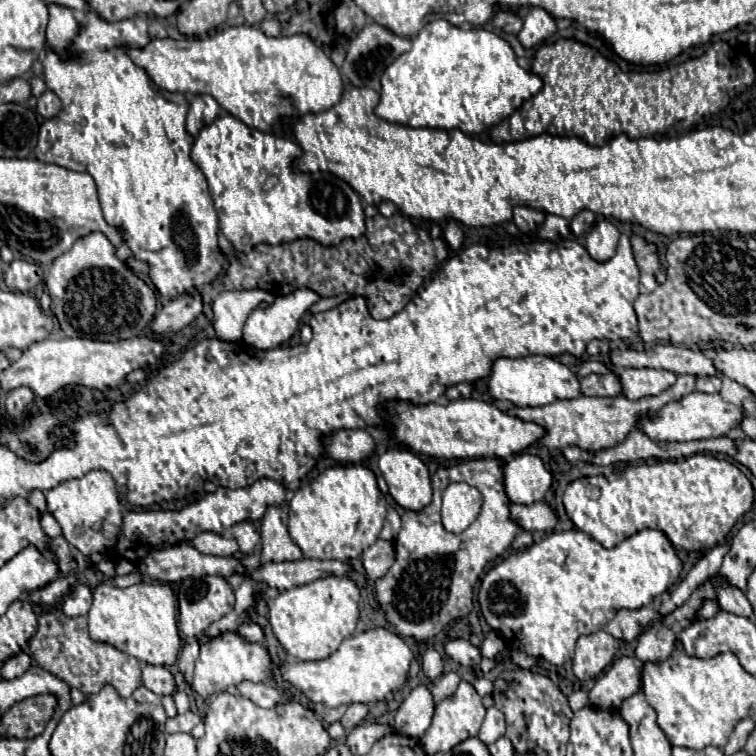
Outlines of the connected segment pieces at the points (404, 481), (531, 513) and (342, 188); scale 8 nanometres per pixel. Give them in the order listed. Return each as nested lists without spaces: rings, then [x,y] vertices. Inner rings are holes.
[[[392,448],[380,456],[380,472],[390,496],[406,510],[420,512],[432,502],[430,474],[424,462],[410,450]]]
[[[510,504],[512,520],[528,532],[552,532],[556,526],[556,516],[548,504]]]
[[[230,114],[220,116],[214,124],[200,130],[192,146],[192,160],[208,180],[220,218],[220,230],[232,242],[236,252],[250,252],[258,244],[276,246],[302,238],[312,238],[322,246],[338,246],[344,238],[360,238],[364,234],[366,226],[360,196],[344,180],[332,174],[294,174],[290,164],[298,156],[300,146],[294,144],[294,140],[248,128]]]

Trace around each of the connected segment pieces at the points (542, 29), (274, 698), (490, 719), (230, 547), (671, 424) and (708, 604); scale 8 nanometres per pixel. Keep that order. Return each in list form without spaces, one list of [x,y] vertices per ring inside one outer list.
[[[530,8],[524,16],[524,26],[518,34],[520,44],[530,50],[546,42],[556,32],[556,20],[544,8]]]
[[[244,682],[238,684],[238,690],[244,698],[252,700],[254,704],[258,704],[260,708],[276,708],[280,704],[280,694],[276,688],[272,688],[270,684],[254,684],[254,682]]]
[[[494,706],[488,708],[478,738],[480,738],[484,744],[492,744],[492,740],[498,740],[498,738],[504,736],[504,730],[506,730],[504,714],[502,714],[498,708],[494,708]]]
[[[200,532],[192,542],[190,542],[198,552],[210,554],[210,556],[224,556],[230,558],[238,552],[238,544],[230,536],[222,536],[216,532]]]
[[[692,392],[678,402],[666,404],[656,416],[640,420],[640,430],[656,442],[688,442],[688,440],[706,440],[728,436],[732,428],[736,428],[744,418],[744,410],[730,402],[724,402],[720,394],[702,394]]]
[[[708,598],[708,600],[702,602],[700,610],[696,612],[696,620],[708,620],[708,618],[714,618],[718,612],[720,612],[718,602],[716,602],[714,598]]]

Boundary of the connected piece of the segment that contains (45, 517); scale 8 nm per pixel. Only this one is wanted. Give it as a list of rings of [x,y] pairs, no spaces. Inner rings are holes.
[[[44,512],[42,514],[42,530],[48,534],[48,536],[60,536],[62,530],[60,530],[60,524],[54,520],[54,516],[50,512]]]

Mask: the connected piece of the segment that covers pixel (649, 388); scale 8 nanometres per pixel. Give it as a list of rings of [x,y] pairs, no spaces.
[[[622,368],[618,370],[618,378],[622,384],[622,394],[628,400],[658,396],[676,382],[674,372],[650,370],[650,368]]]

